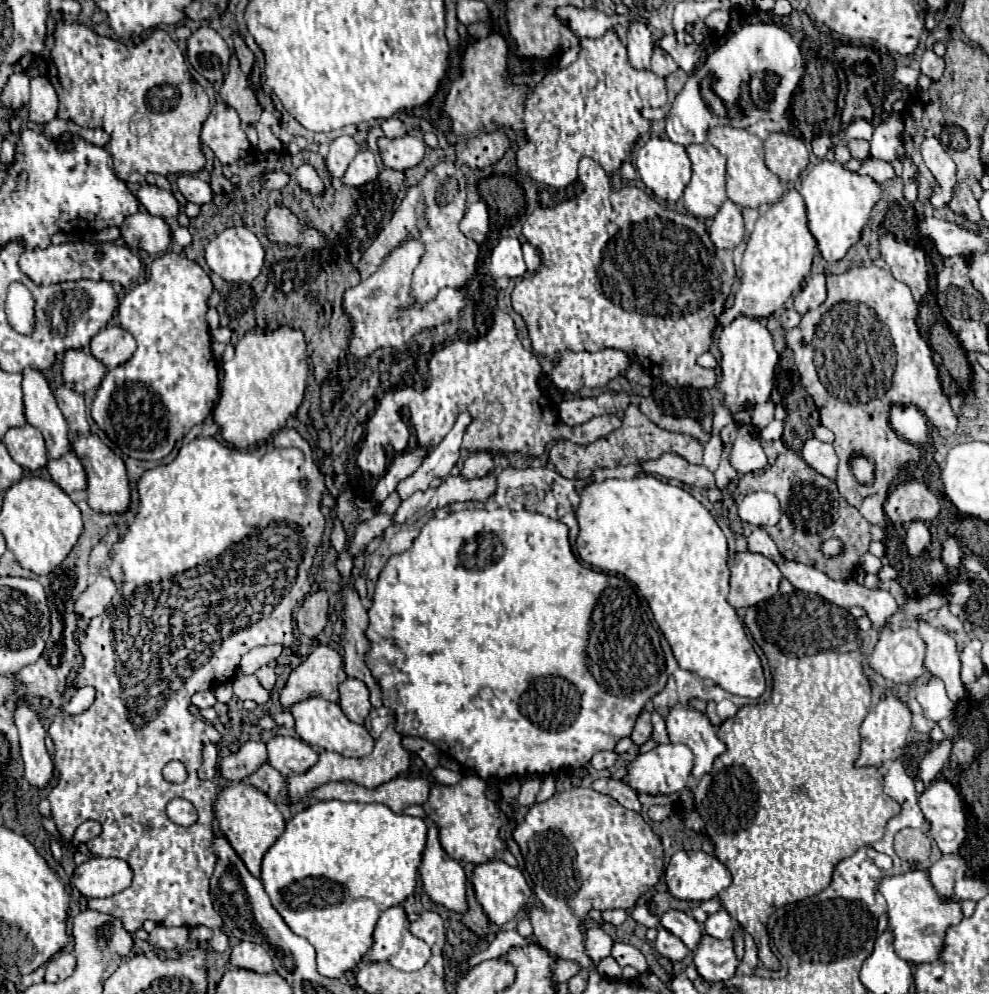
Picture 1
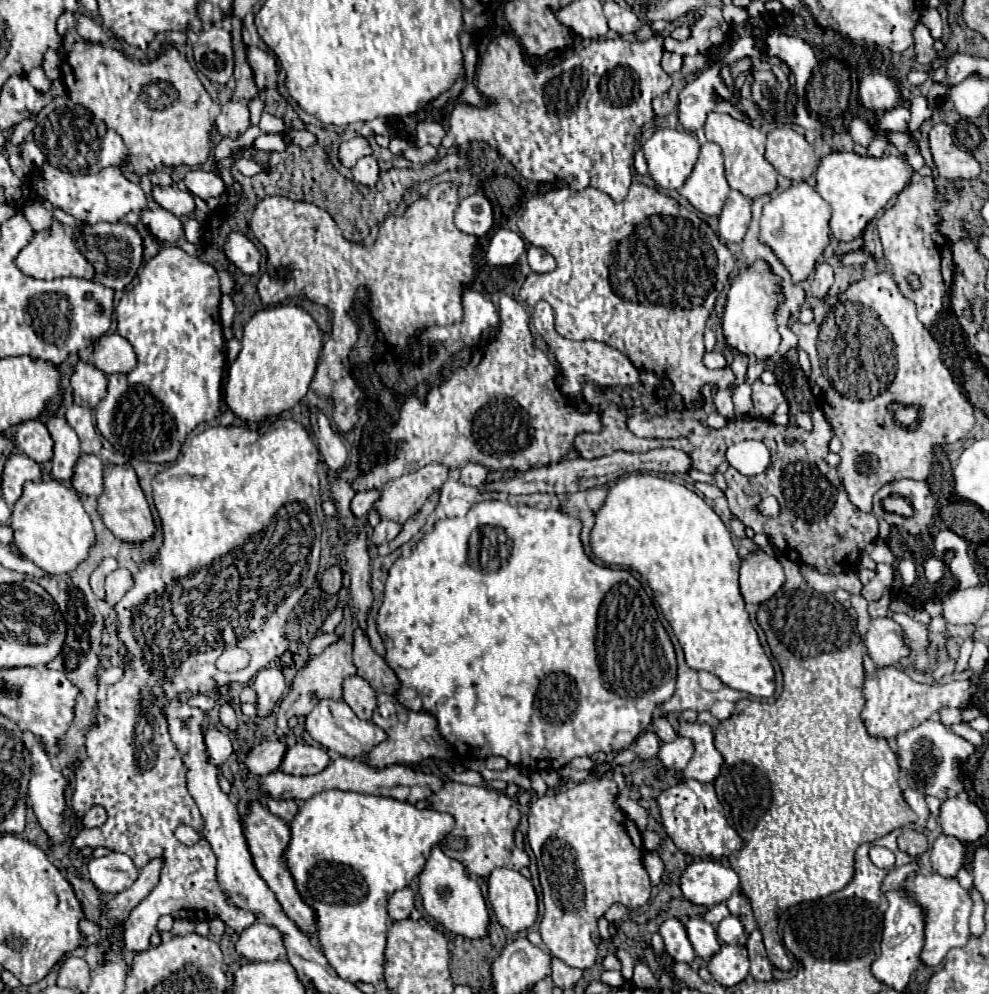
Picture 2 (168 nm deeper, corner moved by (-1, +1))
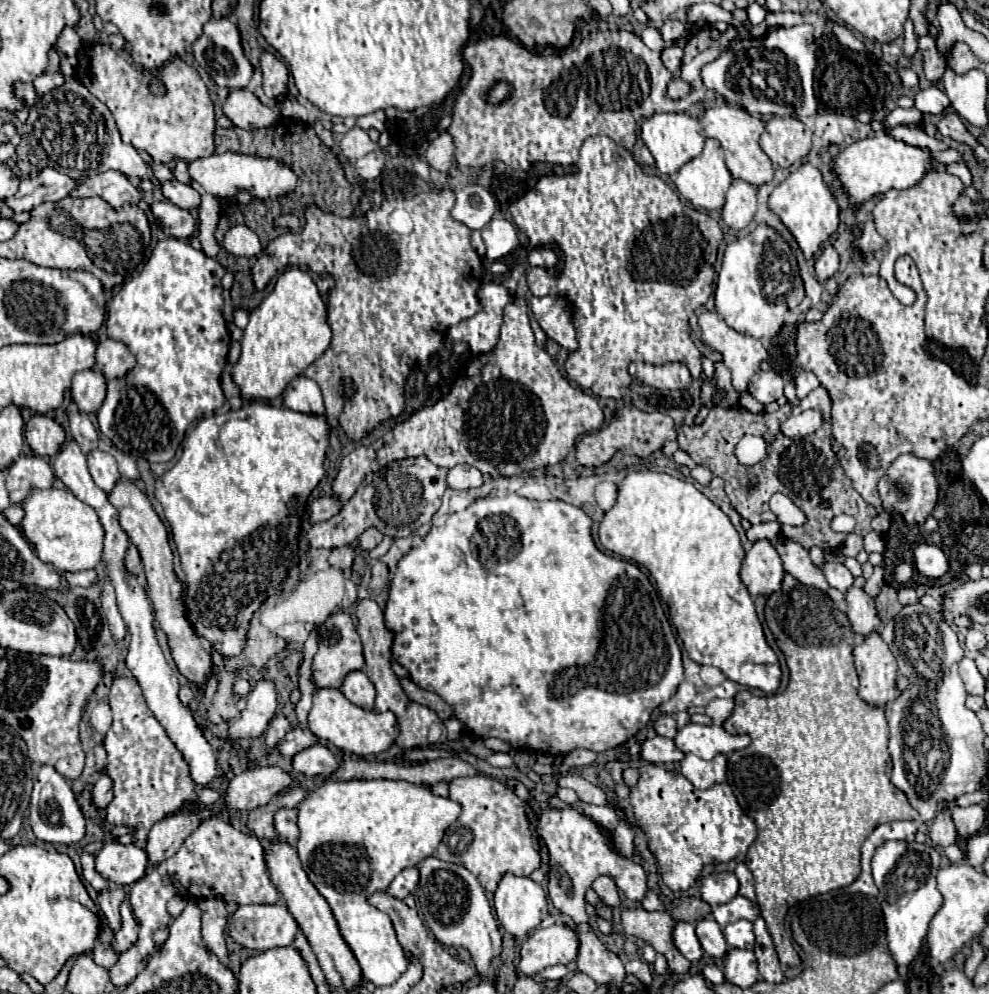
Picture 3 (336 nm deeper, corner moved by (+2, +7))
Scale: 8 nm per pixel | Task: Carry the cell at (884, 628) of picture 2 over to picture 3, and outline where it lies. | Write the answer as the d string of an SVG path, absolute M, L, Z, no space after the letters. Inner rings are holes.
M851 587L845 593L845 601L847 601L847 617L853 625L853 631L863 639L867 639L881 625L873 597L869 597L863 589Z

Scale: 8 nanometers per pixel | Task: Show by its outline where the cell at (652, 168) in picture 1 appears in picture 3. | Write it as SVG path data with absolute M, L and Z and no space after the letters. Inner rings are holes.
M655 113L641 125L641 139L655 157L661 175L677 173L687 161L695 159L703 151L705 143L705 137L699 133L699 121L685 113Z

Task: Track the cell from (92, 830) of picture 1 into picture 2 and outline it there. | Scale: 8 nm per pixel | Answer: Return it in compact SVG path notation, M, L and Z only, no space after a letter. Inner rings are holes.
M94 805L92 809L86 811L86 815L82 817L84 827L100 827L106 821L106 809L102 805Z

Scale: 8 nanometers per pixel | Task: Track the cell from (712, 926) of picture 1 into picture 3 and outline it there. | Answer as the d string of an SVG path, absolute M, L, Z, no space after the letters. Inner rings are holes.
M739 919L735 923L729 923L723 927L725 939L731 947L739 947L739 949L753 949L753 923L747 919Z

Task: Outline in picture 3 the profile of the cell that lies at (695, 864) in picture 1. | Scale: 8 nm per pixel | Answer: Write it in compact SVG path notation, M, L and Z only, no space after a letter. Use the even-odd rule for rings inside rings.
M733 871L705 875L699 883L701 899L707 901L711 907L717 907L717 905L733 899L737 895L737 889L739 889L739 881Z

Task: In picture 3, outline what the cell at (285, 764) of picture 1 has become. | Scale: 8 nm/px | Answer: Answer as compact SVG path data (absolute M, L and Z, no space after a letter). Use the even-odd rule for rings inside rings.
M317 743L317 745L311 745L303 751L299 751L293 757L293 769L303 775L309 775L309 777L329 775L337 769L337 759L325 745Z

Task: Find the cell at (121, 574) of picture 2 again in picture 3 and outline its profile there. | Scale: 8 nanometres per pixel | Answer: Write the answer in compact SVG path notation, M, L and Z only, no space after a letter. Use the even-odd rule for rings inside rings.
M129 545L129 549L127 549L125 559L123 559L123 565L125 565L125 569L127 569L131 575L141 575L141 573L143 573L139 553L137 553L137 549L135 549L133 545Z

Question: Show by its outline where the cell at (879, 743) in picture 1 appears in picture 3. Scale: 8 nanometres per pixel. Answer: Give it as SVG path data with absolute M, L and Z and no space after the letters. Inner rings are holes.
M877 633L859 641L853 649L853 657L859 675L859 697L865 703L885 707L901 695L901 689L897 687L897 663L887 643Z

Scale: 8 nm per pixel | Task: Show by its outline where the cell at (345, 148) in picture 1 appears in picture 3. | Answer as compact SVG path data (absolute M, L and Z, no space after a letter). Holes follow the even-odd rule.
M349 129L349 131L343 135L343 139L339 141L339 147L341 147L343 155L345 155L349 161L355 161L355 159L365 157L367 153L375 151L379 145L373 143L363 129Z

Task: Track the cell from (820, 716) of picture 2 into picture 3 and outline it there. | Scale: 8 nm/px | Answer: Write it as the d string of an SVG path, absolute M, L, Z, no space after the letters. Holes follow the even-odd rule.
M785 573L783 577L783 585L779 591L775 591L773 595L767 597L767 603L765 603L765 621L777 641L777 647L783 651L785 655L785 661L787 661L787 667L789 667L789 685L782 693L769 694L763 696L753 695L750 691L739 691L735 695L735 709L731 713L729 719L725 719L723 727L727 733L747 733L751 737L751 743L745 747L745 749L739 749L739 751L733 751L729 755L729 773L727 773L727 783L733 787L733 793L737 797L737 803L741 805L741 809L755 821L757 825L757 839L755 843L747 849L747 855L745 855L745 865L749 867L749 871L753 873L755 877L755 893L757 893L757 905L761 909L761 917L765 919L767 923L767 931L773 939L773 945L775 945L775 951L777 951L777 957L783 965L799 965L801 959L797 955L797 951L787 943L783 943L783 931L781 931L781 925L783 925L783 919L785 919L785 913L791 905L795 905L797 901L803 901L803 899L809 899L809 897L815 897L815 895L821 895L821 893L827 893L827 891L833 891L833 889L841 889L849 883L853 883L861 871L861 865L859 865L859 849L863 845L863 841L867 839L867 835L881 823L889 823L889 821L897 821L897 819L919 819L919 813L909 805L907 797L903 791L897 791L897 787L893 787L891 783L891 769L893 769L893 763L891 763L891 755L887 751L887 741L889 741L889 727L887 727L887 721L885 721L885 713L883 709L877 709L877 707L869 707L867 703L861 703L861 699L857 699L857 673L855 673L855 667L853 667L853 647L855 647L855 633L853 633L853 627L847 619L847 615L843 611L837 609L837 605L831 601L831 597L815 587L807 587L803 583L799 583L793 575Z

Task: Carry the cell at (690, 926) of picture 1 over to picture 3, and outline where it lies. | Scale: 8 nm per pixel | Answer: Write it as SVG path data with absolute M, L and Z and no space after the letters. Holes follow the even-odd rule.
M709 915L701 921L695 923L695 931L697 931L697 937L699 937L699 943L703 947L703 951L715 959L723 957L725 951L727 951L727 941L723 937L723 931L719 927L719 923Z

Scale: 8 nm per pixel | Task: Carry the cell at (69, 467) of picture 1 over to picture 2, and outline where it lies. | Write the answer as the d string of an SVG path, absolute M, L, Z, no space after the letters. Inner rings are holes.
M82 455L76 465L72 487L88 497L100 497L104 491L104 463L98 455Z

